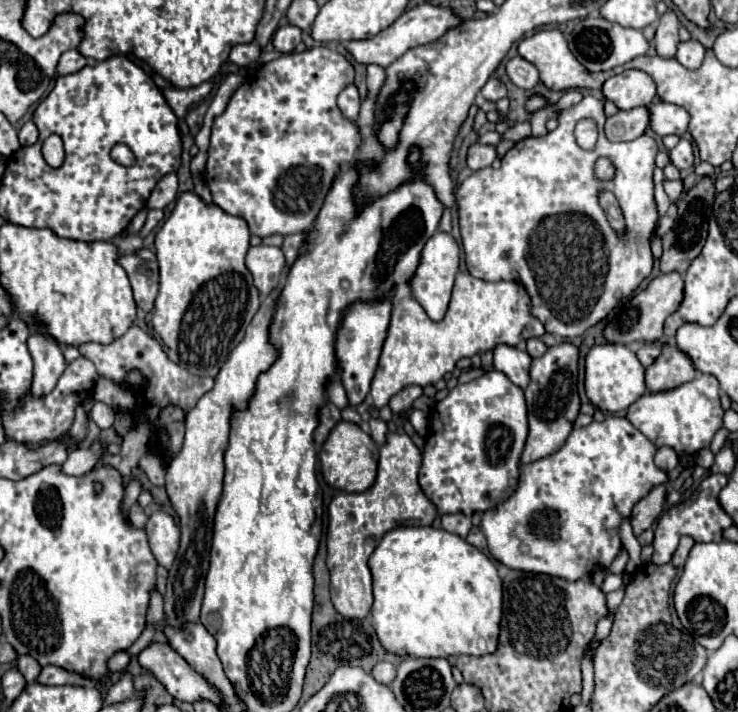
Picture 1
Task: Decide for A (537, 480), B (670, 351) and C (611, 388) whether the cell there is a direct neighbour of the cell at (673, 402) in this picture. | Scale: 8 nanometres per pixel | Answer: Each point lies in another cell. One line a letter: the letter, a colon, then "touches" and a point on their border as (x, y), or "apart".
A: touches (639, 430)
B: touches (674, 388)
C: touches (634, 402)

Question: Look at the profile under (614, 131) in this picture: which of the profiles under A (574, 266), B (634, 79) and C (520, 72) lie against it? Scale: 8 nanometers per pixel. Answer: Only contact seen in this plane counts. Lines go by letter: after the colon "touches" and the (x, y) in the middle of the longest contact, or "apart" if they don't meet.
A: touches (617, 141)
B: touches (632, 108)
C: apart

